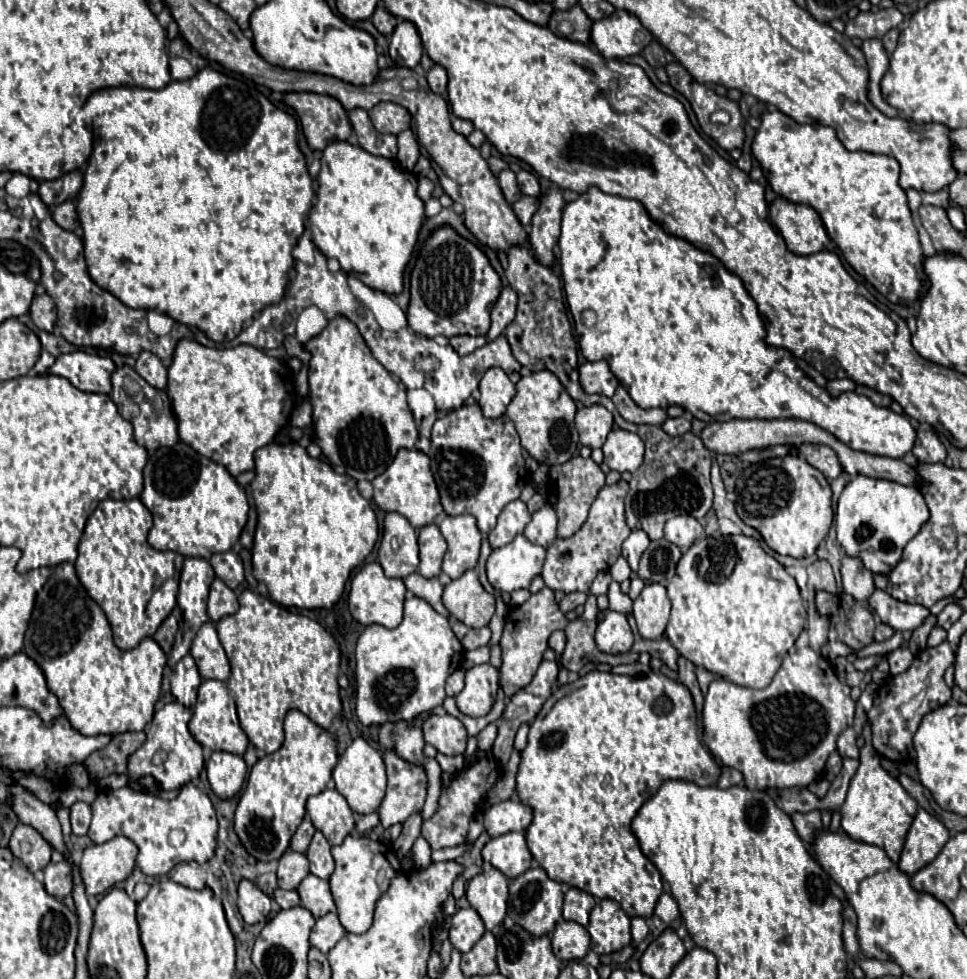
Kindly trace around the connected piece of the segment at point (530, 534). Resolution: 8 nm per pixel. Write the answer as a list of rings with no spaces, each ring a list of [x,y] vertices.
[[[545,502],[543,508],[531,514],[531,522],[525,528],[525,536],[543,548],[555,542],[555,532],[557,532],[557,516],[555,508],[551,502]]]

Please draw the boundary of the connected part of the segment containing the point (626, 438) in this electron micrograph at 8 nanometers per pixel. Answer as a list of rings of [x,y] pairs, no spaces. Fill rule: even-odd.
[[[613,428],[603,444],[605,464],[617,472],[635,472],[643,462],[643,440],[627,430]]]

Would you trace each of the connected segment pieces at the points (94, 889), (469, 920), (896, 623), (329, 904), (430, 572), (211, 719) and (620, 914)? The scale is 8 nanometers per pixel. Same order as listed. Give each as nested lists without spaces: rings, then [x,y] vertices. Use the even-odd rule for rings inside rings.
[[[115,836],[105,844],[85,848],[79,864],[79,874],[89,896],[101,896],[117,882],[131,876],[139,848],[127,836]]]
[[[473,908],[457,910],[457,914],[451,918],[449,940],[459,952],[469,952],[483,934],[485,934],[485,924]]]
[[[875,588],[869,596],[869,608],[893,630],[915,630],[929,616],[929,610],[917,604],[905,604],[891,598],[885,590]]]
[[[309,874],[297,888],[301,896],[301,906],[307,908],[315,918],[321,918],[329,912],[335,912],[335,902],[329,890],[329,882]]]
[[[429,524],[419,530],[419,574],[425,578],[437,578],[441,574],[441,562],[447,552],[447,542],[443,540],[439,528]]]
[[[203,680],[203,684],[199,686],[199,696],[197,696],[197,704],[193,708],[189,730],[191,730],[193,738],[209,750],[223,750],[223,752],[243,756],[249,746],[247,734],[243,732],[239,718],[237,718],[237,710],[233,706],[229,686],[227,686],[227,682],[221,682],[221,680]]]
[[[599,900],[591,910],[589,926],[591,950],[595,954],[611,954],[631,944],[629,916],[619,908],[615,900]]]

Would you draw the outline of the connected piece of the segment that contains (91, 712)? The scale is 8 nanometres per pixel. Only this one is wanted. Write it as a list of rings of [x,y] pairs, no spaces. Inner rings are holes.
[[[59,564],[53,576],[47,580],[45,588],[37,594],[35,610],[25,634],[23,652],[43,668],[47,686],[59,698],[65,716],[71,720],[73,728],[85,736],[139,732],[145,728],[145,724],[151,722],[155,704],[161,698],[161,682],[163,670],[167,666],[167,656],[153,638],[145,638],[135,650],[129,652],[117,648],[105,612],[79,582],[73,564]]]

